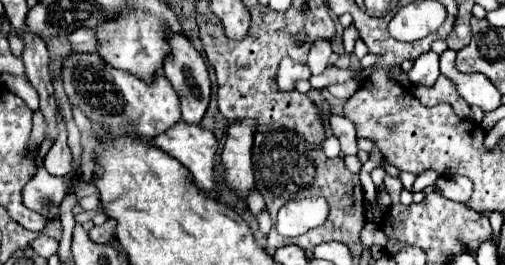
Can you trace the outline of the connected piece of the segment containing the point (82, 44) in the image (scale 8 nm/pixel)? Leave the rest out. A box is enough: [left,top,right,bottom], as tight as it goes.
[68,28,100,52]

